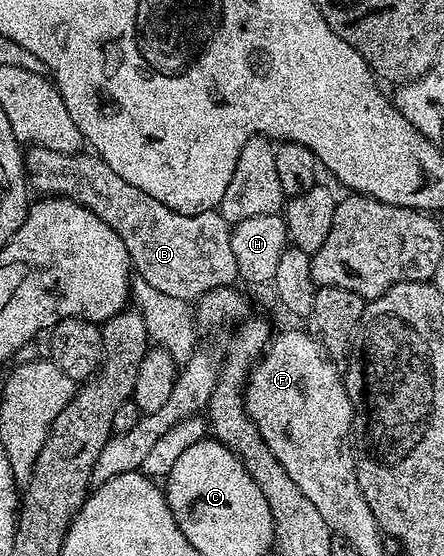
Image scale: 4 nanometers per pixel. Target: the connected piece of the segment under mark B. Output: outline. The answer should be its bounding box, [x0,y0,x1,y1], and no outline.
[24,147,238,301]

